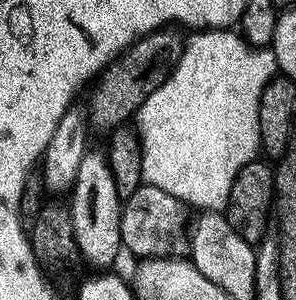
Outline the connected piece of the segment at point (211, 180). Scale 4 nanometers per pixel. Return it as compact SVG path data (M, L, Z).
M214 31L209 36L210 50L198 49L194 41L185 42L178 66L161 87L148 95L138 110L136 128L142 140L142 175L145 184L168 191L168 195L178 198L187 206L195 205L195 210L222 211L226 208L232 183L240 167L259 156L260 95L266 84L276 76L278 64L271 49L255 49L247 45L237 32Z

